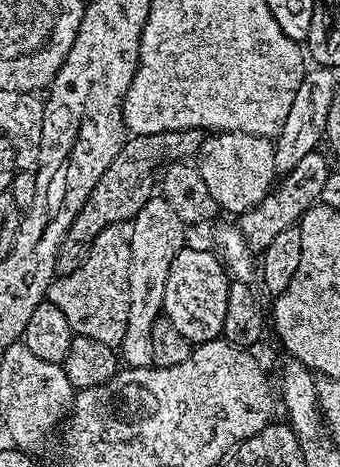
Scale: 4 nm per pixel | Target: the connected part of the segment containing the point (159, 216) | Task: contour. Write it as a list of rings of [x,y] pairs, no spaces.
[[[163,198],[148,200],[130,222],[130,318],[126,318],[126,334],[118,345],[119,355],[129,368],[153,367],[150,330],[154,330],[154,322],[164,310],[170,262],[186,247],[184,232],[186,226]]]

